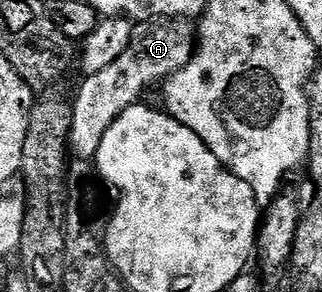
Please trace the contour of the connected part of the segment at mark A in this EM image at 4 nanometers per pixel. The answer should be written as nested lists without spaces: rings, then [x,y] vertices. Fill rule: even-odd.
[[[156,19],[134,26],[131,41],[125,52],[105,71],[97,71],[86,78],[73,100],[69,145],[87,159],[94,158],[105,131],[129,106],[136,104],[150,85],[166,82],[185,65],[195,53],[197,29],[187,19]]]

